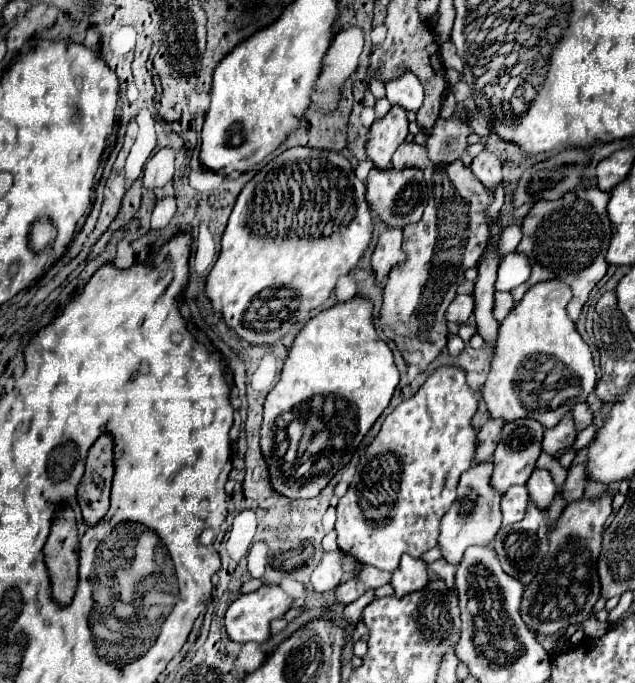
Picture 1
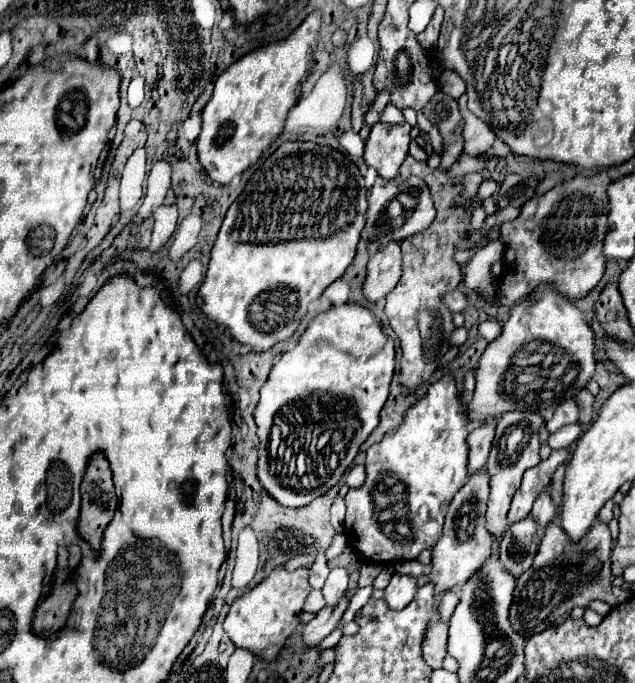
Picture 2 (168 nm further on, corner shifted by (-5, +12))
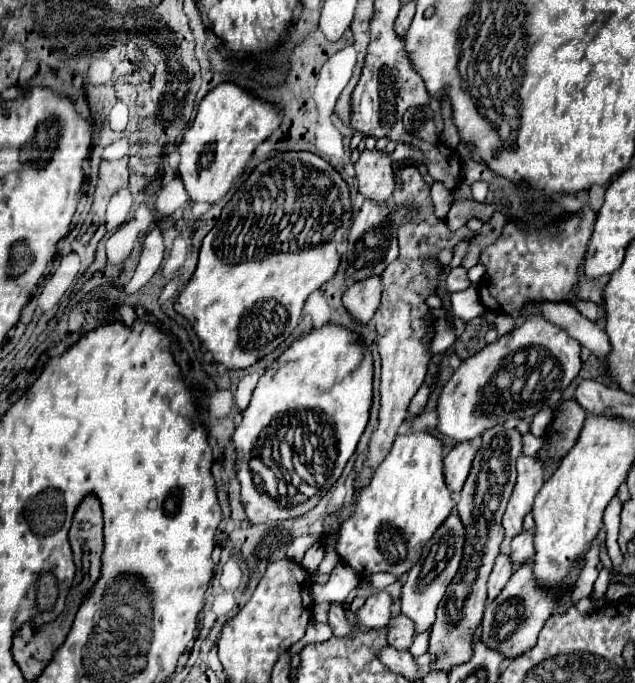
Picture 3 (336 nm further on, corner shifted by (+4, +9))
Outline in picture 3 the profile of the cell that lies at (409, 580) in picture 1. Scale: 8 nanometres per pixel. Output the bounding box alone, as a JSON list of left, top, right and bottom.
[357,591,391,631]

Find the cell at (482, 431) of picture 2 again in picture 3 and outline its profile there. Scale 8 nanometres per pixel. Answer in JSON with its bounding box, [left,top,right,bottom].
[445,443,477,493]

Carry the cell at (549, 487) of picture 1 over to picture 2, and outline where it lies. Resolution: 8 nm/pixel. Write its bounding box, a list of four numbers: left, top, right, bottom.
[530,484,558,528]

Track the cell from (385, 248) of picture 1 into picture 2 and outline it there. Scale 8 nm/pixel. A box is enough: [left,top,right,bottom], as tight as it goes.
[364,240,402,302]

